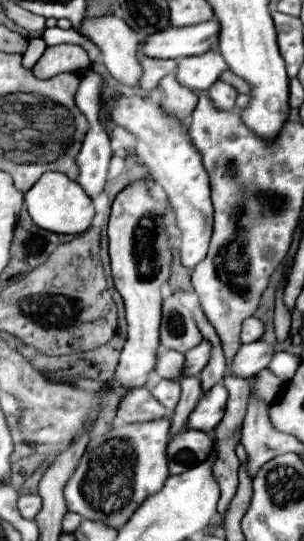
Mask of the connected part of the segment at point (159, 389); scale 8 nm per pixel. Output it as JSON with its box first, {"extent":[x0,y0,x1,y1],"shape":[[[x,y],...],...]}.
{"extent":[152,379,180,411],"shape":[[[162,379],[154,389],[152,395],[168,409],[172,411],[178,405],[180,399],[180,383],[176,379]]]}

